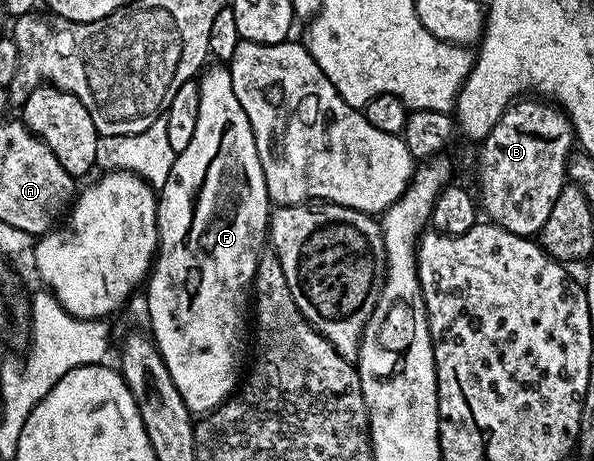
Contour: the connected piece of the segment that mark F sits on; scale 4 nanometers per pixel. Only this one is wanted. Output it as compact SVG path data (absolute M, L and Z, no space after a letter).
M227 66L211 67L198 79L200 100L194 137L190 137L186 149L178 152L172 175L158 191L156 224L160 245L146 280L151 338L166 361L182 401L196 417L207 415L237 390L240 362L244 359L244 322L250 319L250 288L266 247L270 218L266 177L252 126L238 101L238 93L234 93L231 70Z

